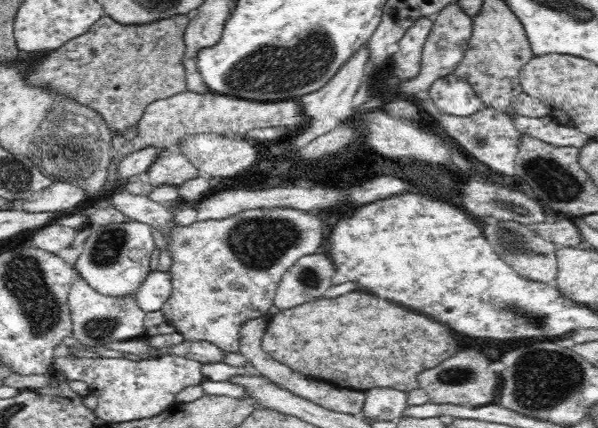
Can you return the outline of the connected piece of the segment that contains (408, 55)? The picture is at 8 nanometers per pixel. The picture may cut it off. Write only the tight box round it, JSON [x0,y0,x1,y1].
[391,18,433,79]

